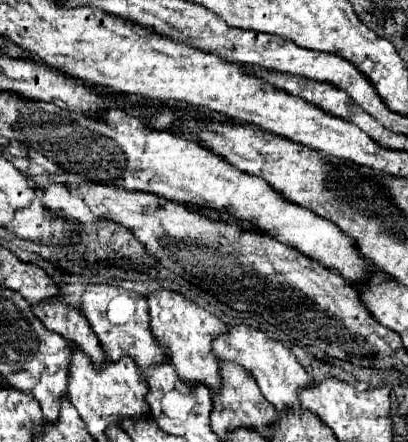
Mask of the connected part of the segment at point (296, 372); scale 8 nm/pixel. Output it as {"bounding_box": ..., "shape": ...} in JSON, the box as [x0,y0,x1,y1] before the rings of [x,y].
{"bounding_box":[213,324,313,410],"shape":[[[245,324],[227,326],[227,332],[219,334],[217,340],[213,340],[213,352],[219,360],[233,360],[233,362],[241,364],[247,372],[251,372],[253,378],[257,380],[263,396],[277,410],[299,408],[297,390],[301,386],[309,386],[313,382],[311,376],[305,372],[305,368],[297,362],[297,358],[285,344],[269,338],[265,332],[261,332],[253,326],[245,326]]]}

